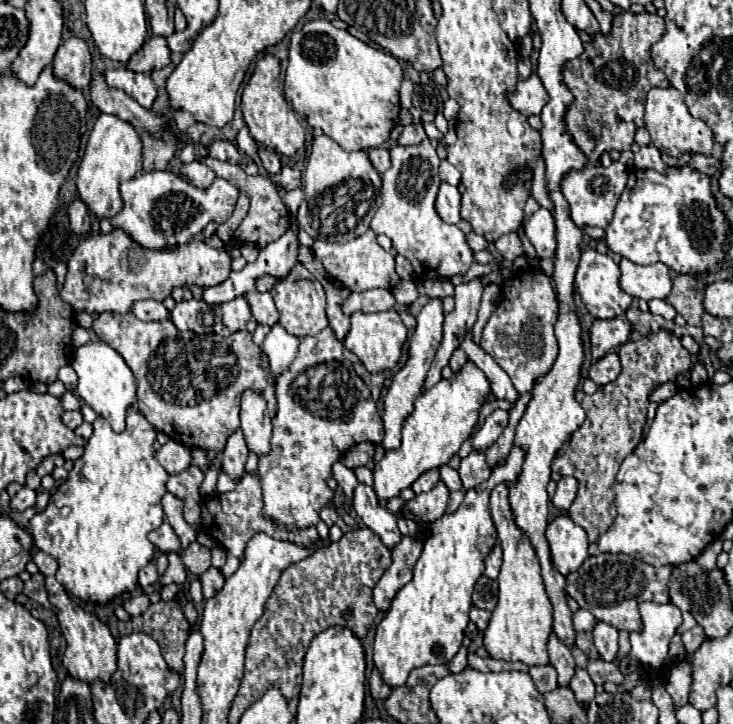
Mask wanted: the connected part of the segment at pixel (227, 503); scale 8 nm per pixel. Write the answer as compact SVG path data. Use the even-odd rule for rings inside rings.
M246 472L238 480L238 484L232 492L216 494L214 498L204 498L204 502L202 502L202 530L210 530L212 526L214 526L214 540L220 542L226 550L226 564L222 568L222 574L226 578L238 570L240 560L244 558L244 546L256 532L266 532L272 538L290 540L290 542L296 542L302 546L308 546L318 538L318 532L314 526L312 528L286 530L286 528L280 528L280 524L276 524L274 520L268 520L268 516L264 516L264 508L262 508L260 480L256 474L250 474L250 472Z

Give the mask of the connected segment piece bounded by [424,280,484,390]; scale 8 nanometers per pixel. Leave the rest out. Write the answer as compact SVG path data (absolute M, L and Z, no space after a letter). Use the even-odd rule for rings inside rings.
M472 280L468 284L456 286L456 294L454 294L456 308L450 314L446 314L446 318L444 318L444 334L442 334L440 348L436 352L436 358L430 366L430 372L424 382L426 390L430 390L434 384L438 384L442 380L440 370L448 364L452 352L460 348L460 332L468 332L474 326L476 314L480 308L482 290L484 290L484 286L480 284L480 280Z

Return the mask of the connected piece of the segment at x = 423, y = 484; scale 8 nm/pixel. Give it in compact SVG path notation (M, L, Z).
M428 470L428 472L424 472L424 474L412 484L412 490L414 490L416 494L422 494L422 492L432 490L438 482L440 482L440 472L438 472L438 470Z

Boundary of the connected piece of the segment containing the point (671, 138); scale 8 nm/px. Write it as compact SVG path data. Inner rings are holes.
M652 88L646 98L646 114L644 114L644 126L650 132L650 146L656 146L662 154L668 154L672 158L680 158L682 154L712 154L714 136L712 130L702 122L690 116L684 98L676 88Z

